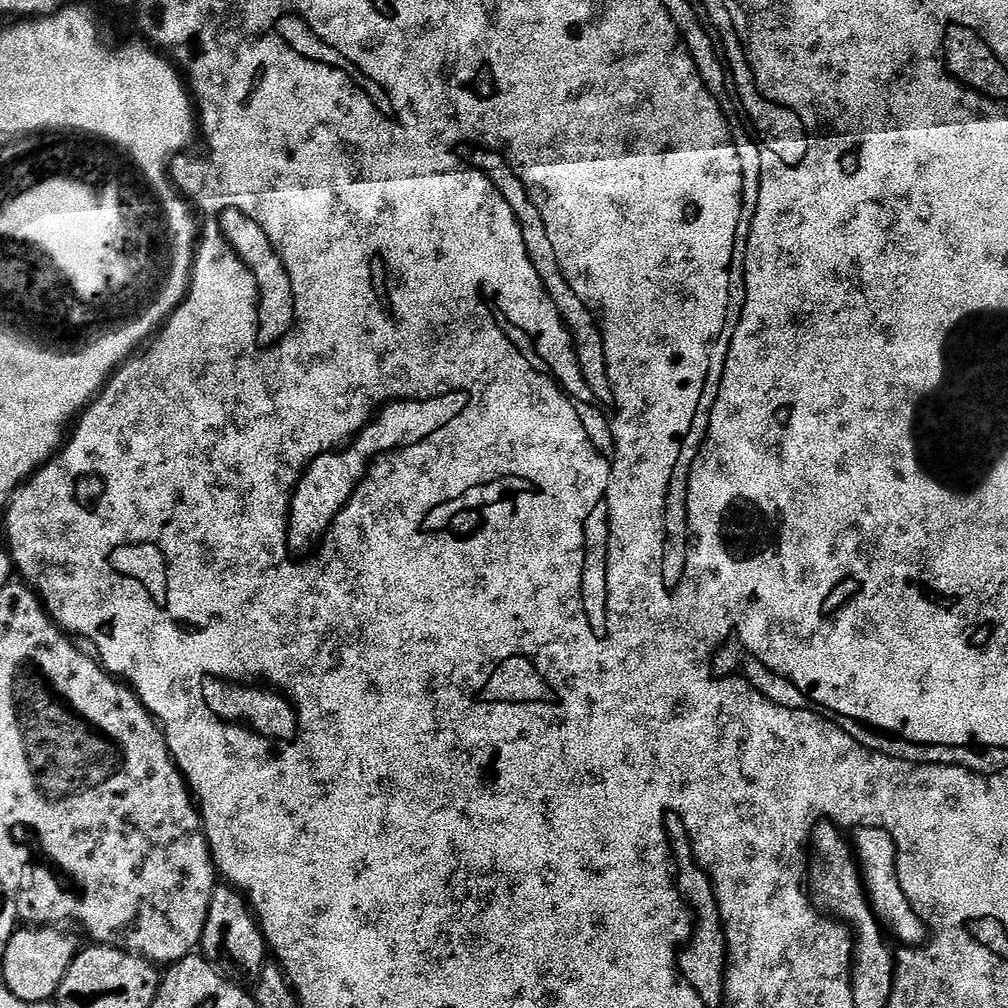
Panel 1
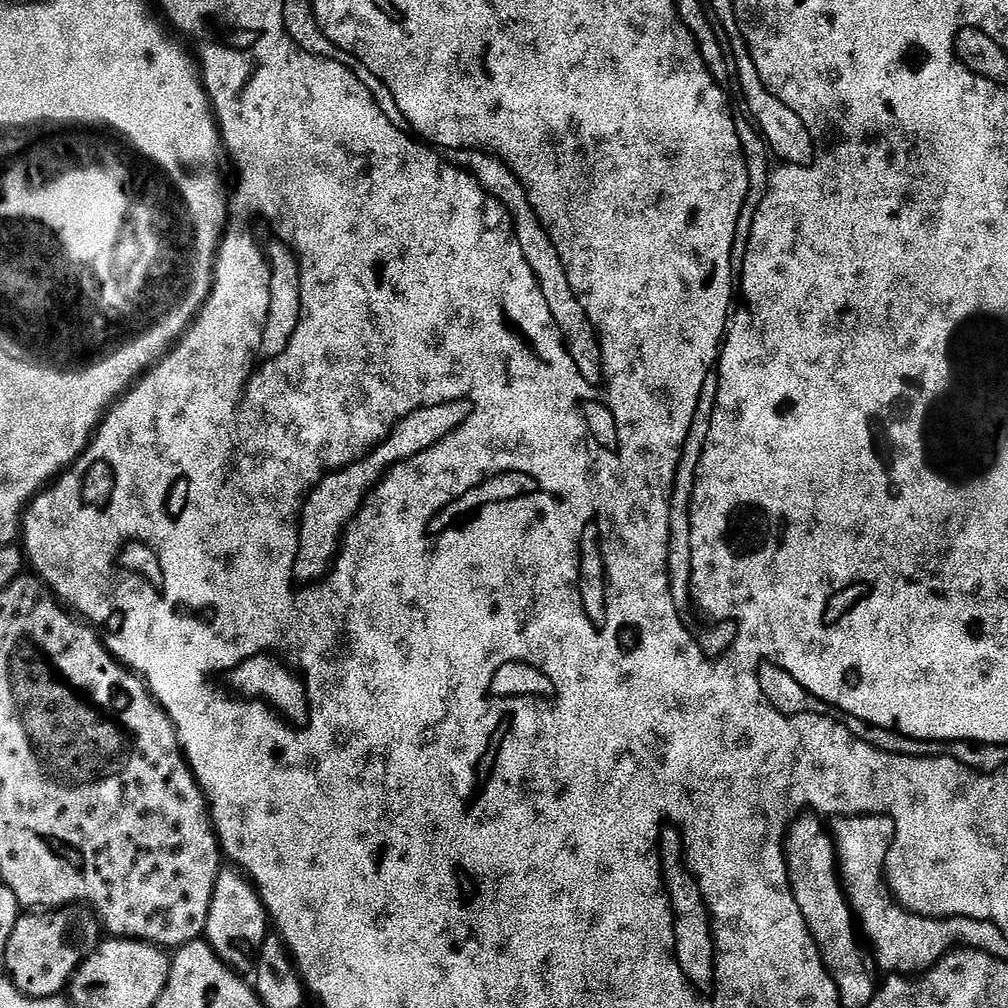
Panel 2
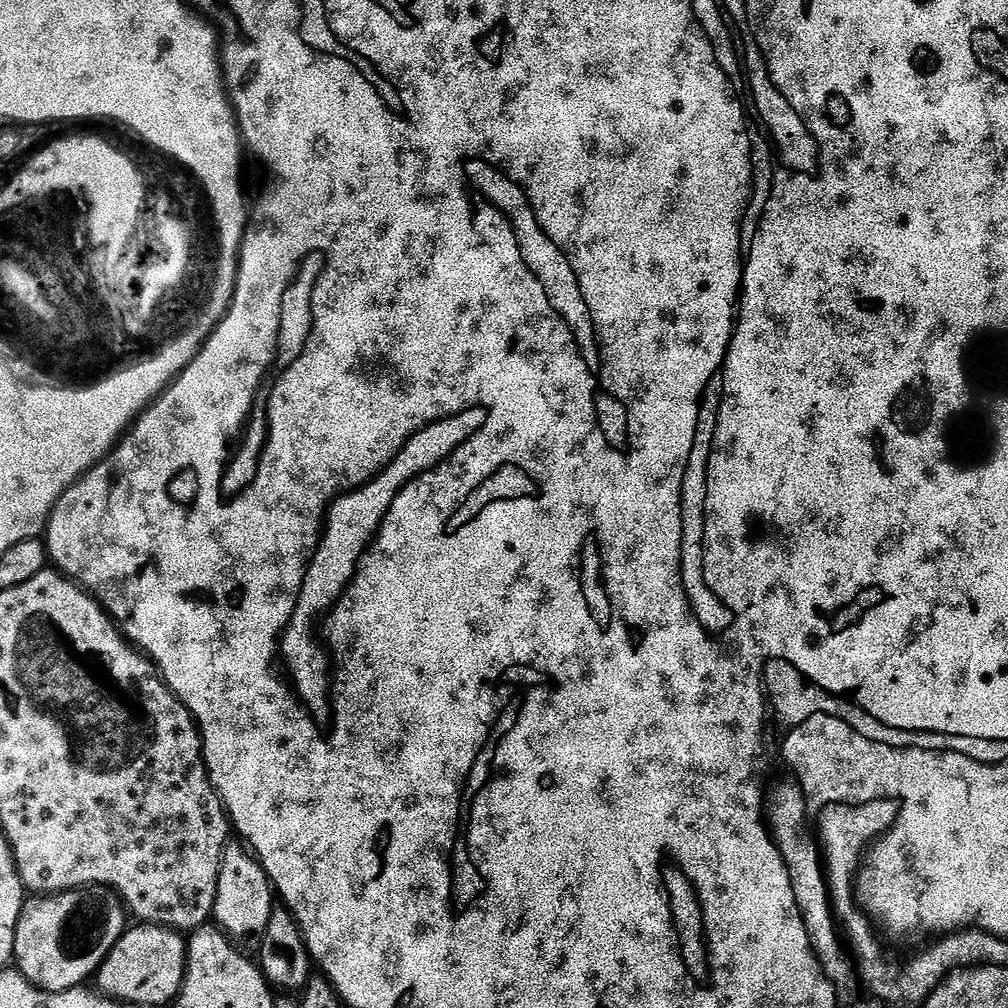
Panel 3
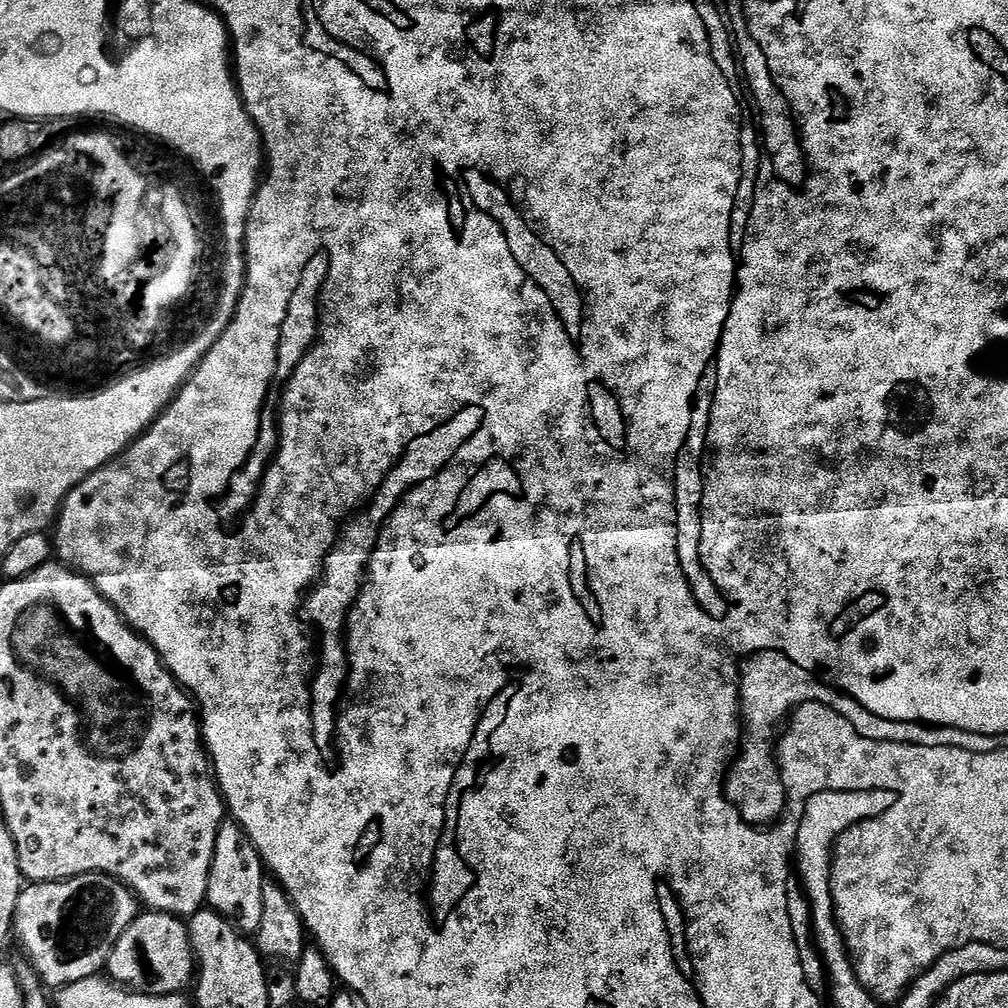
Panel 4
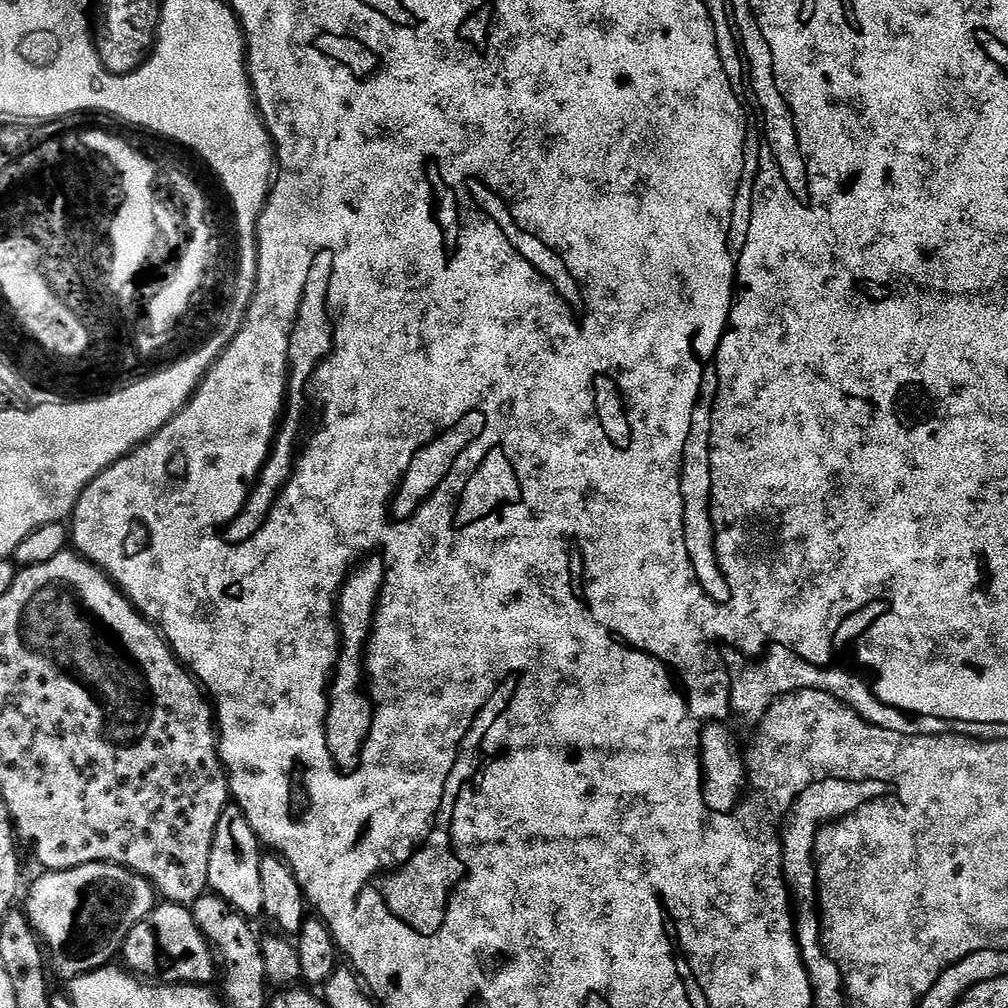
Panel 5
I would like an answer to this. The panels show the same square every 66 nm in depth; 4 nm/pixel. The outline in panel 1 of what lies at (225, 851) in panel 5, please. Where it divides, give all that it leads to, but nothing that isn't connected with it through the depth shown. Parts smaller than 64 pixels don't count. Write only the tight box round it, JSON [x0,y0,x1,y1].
[200,883,266,982]

